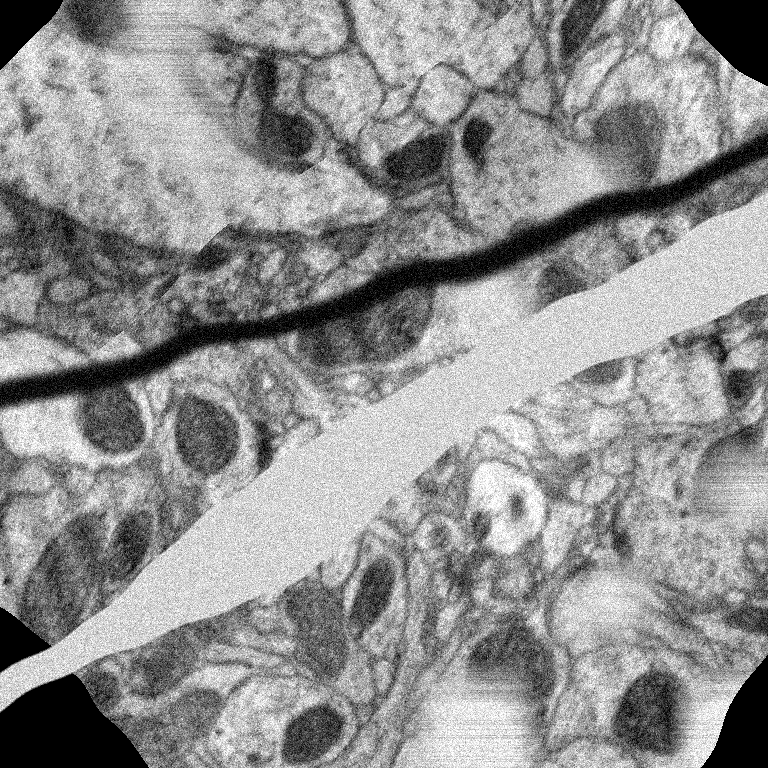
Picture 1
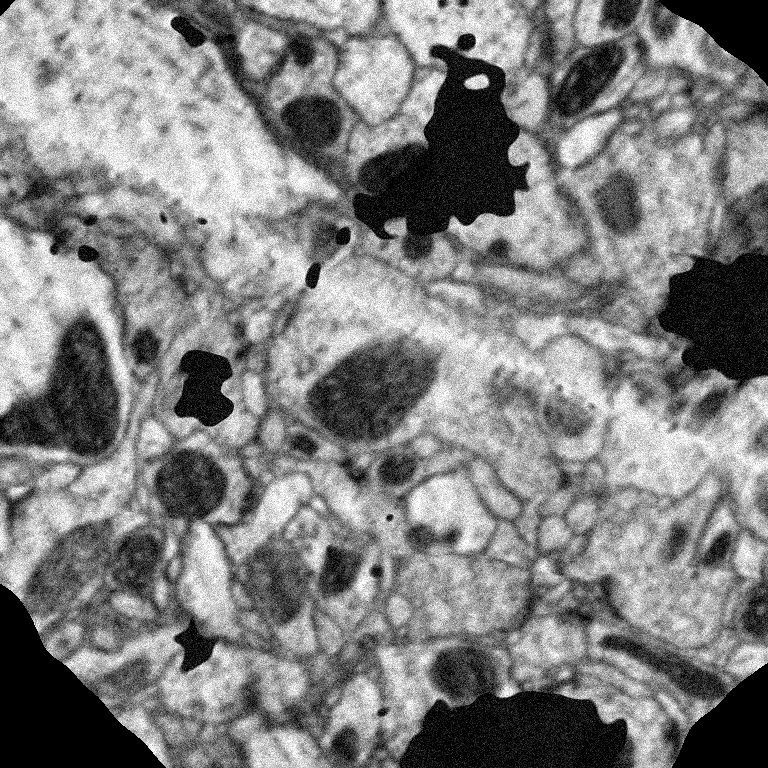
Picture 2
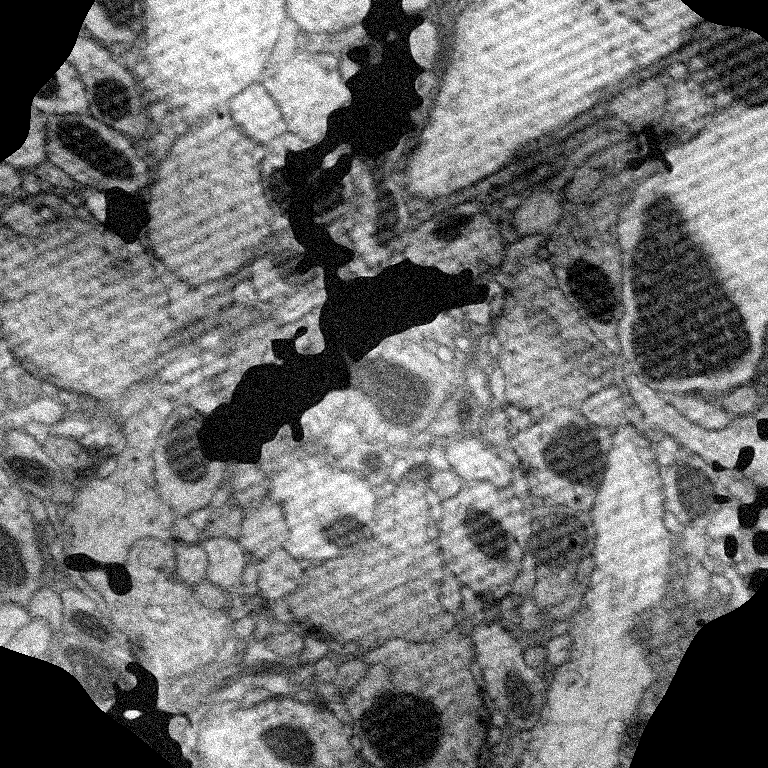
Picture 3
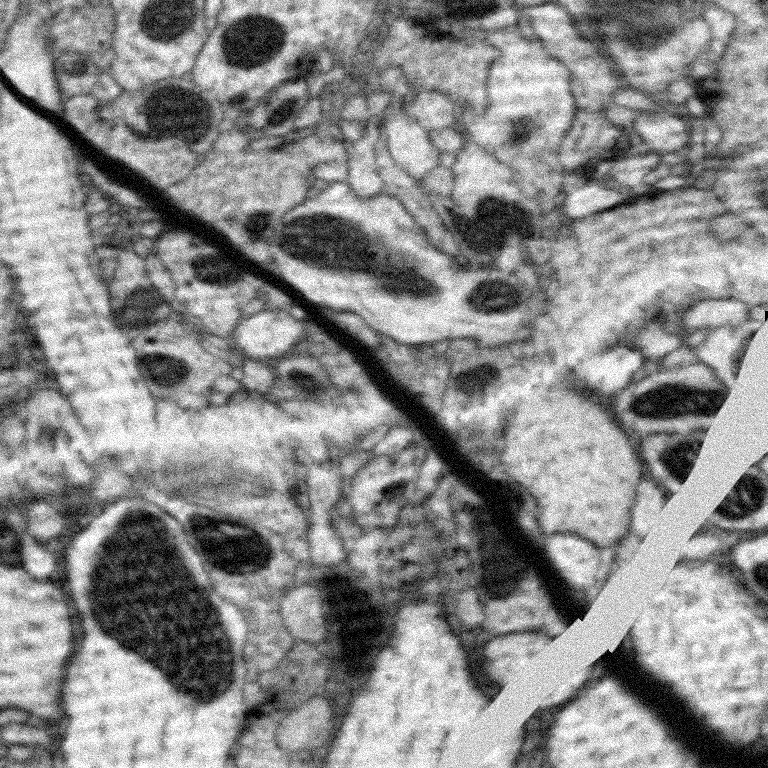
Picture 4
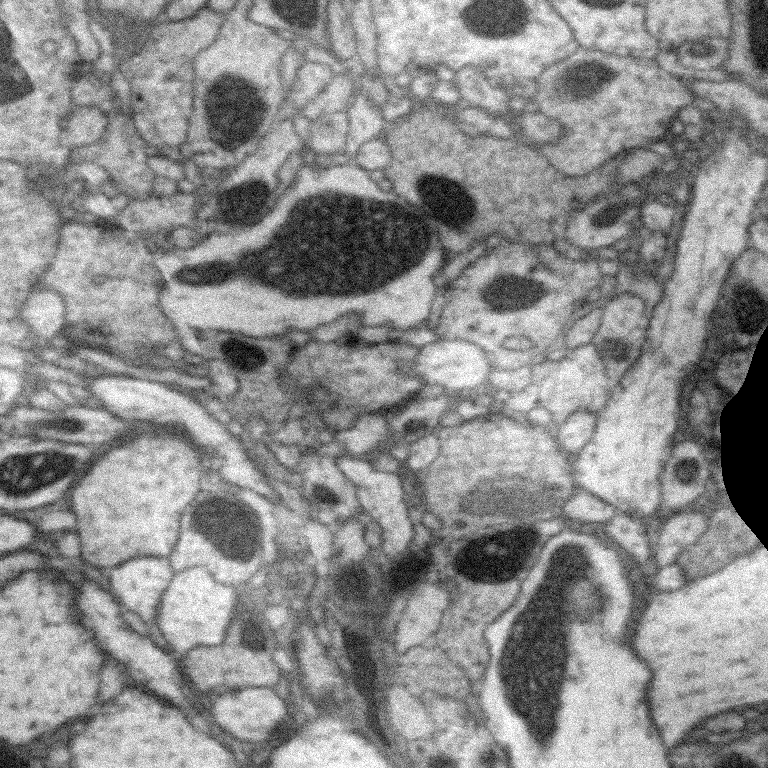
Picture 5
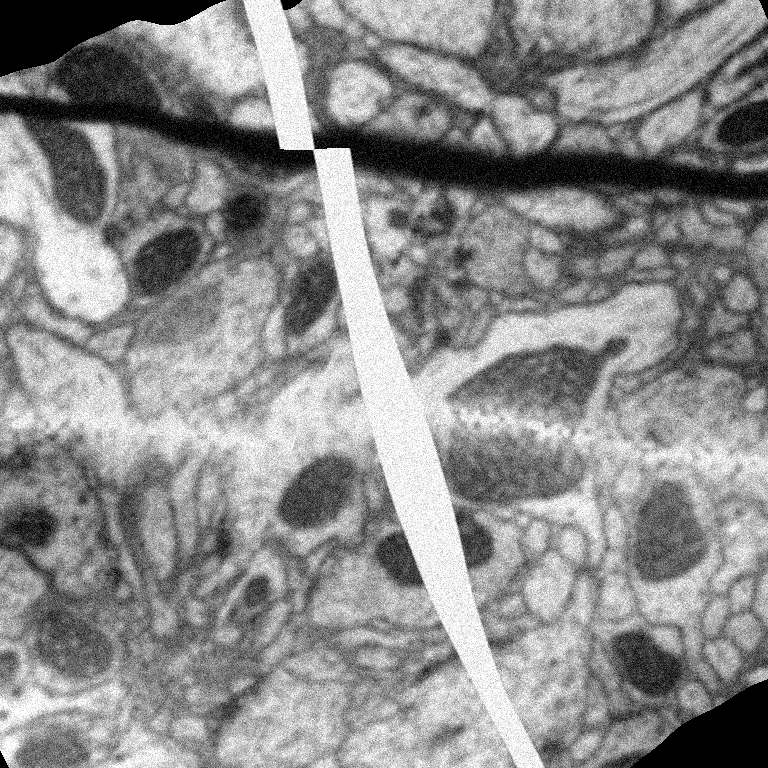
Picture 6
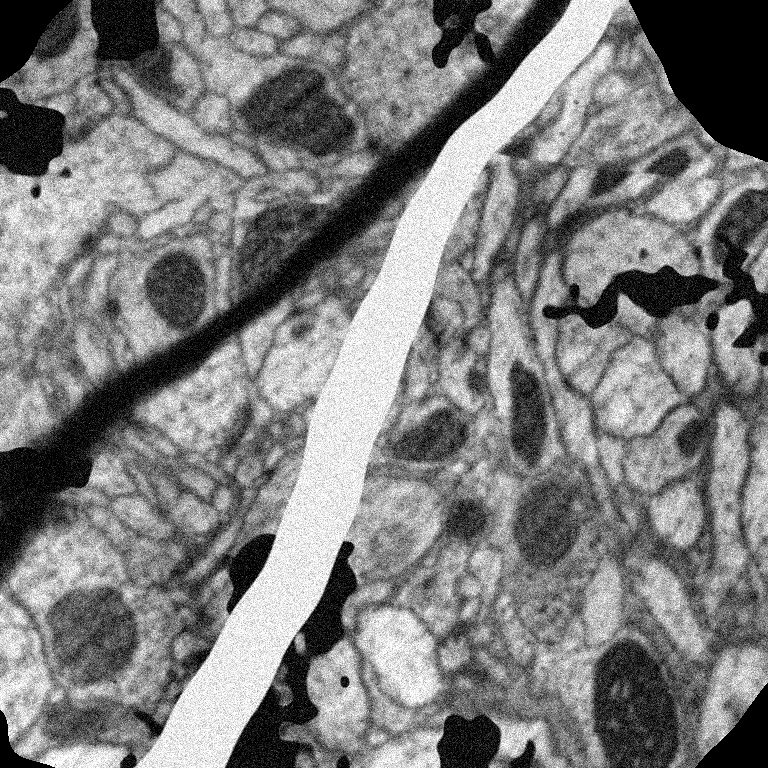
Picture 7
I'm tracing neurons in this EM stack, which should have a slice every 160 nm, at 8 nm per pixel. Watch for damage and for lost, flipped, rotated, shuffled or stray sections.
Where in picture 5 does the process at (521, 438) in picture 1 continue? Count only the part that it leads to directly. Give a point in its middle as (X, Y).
(366, 123)

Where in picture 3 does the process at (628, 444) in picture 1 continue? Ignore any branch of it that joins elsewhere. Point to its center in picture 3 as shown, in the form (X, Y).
(192, 561)

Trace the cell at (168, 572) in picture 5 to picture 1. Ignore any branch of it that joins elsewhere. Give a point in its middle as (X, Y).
(443, 93)

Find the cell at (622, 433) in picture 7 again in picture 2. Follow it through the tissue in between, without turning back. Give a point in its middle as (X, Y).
(373, 75)

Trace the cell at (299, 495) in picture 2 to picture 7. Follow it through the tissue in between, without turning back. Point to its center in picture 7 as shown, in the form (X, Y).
(308, 358)

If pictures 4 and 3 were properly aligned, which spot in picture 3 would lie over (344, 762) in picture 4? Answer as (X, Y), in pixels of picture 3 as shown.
(612, 57)

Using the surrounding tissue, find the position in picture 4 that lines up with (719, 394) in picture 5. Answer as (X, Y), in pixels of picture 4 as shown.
(26, 359)

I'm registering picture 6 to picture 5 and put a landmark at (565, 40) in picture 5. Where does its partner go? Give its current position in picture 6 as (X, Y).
(362, 750)

